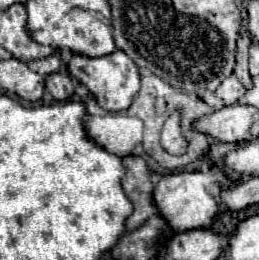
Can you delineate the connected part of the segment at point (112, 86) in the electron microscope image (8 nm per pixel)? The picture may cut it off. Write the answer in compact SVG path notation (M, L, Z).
M119 49L103 57L85 57L75 53L69 61L69 73L77 77L81 83L85 83L89 91L95 95L97 103L107 111L125 111L131 105L135 93L139 91L137 65Z

